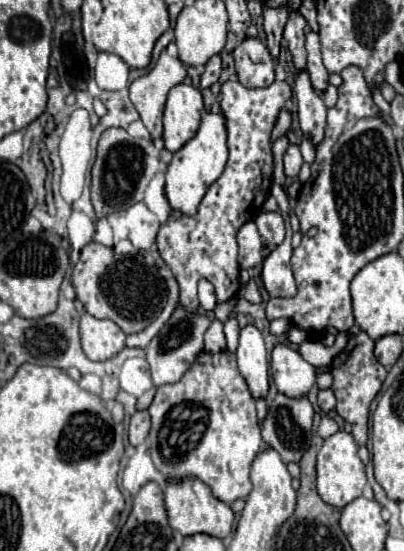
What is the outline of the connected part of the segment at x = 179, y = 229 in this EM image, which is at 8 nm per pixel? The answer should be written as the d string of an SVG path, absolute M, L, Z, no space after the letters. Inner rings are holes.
M225 81L221 87L221 111L227 119L229 161L223 175L207 189L195 215L171 211L157 233L157 249L181 287L181 307L197 309L197 281L207 279L215 287L217 303L233 299L241 287L237 265L237 231L261 213L273 185L271 131L277 125L281 107L291 99L291 87L275 81L265 89L247 89L239 81Z

